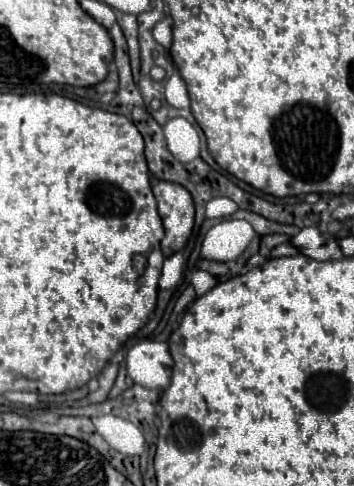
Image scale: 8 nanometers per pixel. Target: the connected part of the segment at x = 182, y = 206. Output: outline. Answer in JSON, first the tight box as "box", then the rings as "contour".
{"box":[152,180,194,258],"contour":[[[160,180],[152,186],[152,190],[158,200],[158,212],[166,230],[162,238],[162,254],[168,258],[174,252],[182,250],[192,234],[194,202],[188,190],[174,182]]]}

